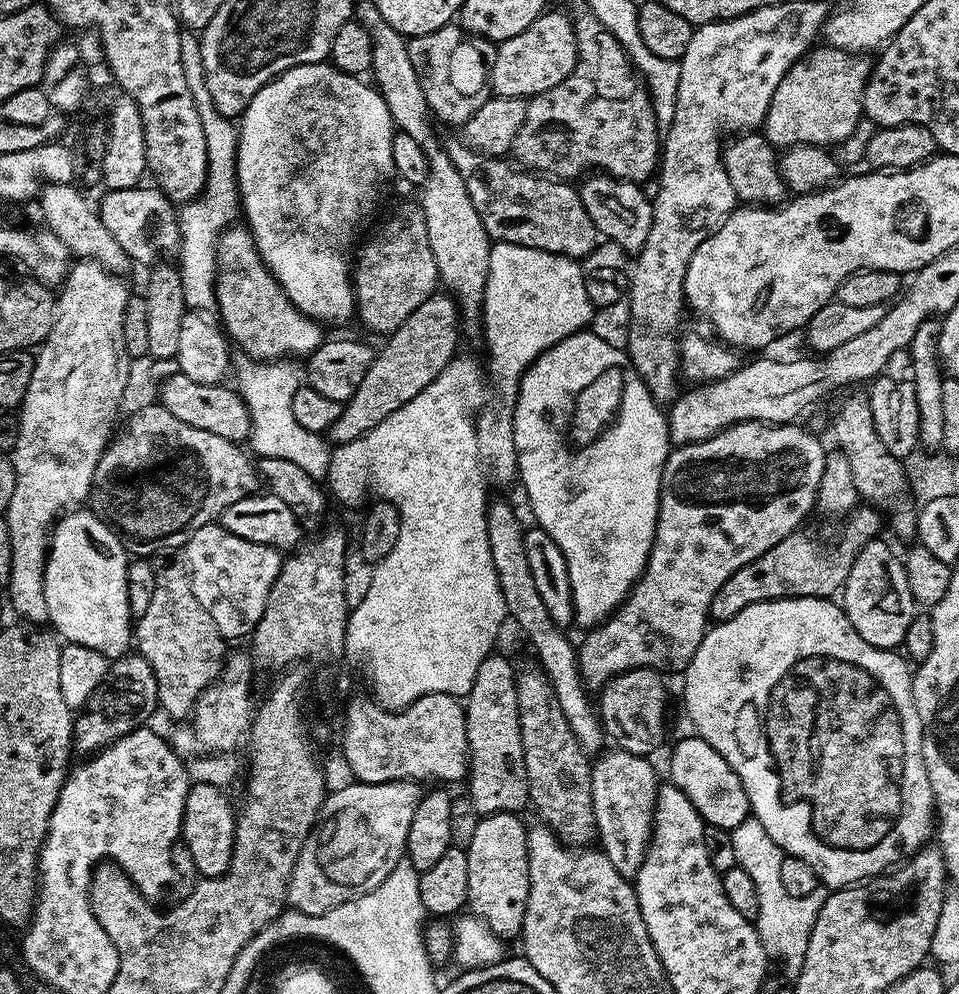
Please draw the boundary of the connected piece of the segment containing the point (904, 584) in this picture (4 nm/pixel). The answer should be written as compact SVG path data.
M884 538L871 540L857 554L848 581L842 589L842 607L848 621L862 634L870 646L899 649L906 638L910 622L918 615L918 605L910 594L910 582L906 578L904 561L892 553Z

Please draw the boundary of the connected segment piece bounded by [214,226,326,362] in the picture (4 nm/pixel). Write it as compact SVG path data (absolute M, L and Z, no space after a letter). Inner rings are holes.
M230 226L220 234L216 242L216 302L215 311L231 343L244 351L245 357L261 362L275 362L281 358L307 358L326 339L321 325L311 316L302 314L290 302L282 286L272 277L272 271L264 264L264 259L256 248L256 243L247 227Z

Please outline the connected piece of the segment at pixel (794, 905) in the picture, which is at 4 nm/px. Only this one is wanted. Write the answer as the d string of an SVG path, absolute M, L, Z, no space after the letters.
M755 818L743 820L737 828L731 829L731 833L737 865L750 874L754 887L758 889L758 918L754 923L762 938L764 951L773 961L780 960L788 978L794 978L802 970L810 930L814 930L814 922L818 922L818 910L822 910L829 889L818 887L814 894L806 894L806 898L793 898L786 894L780 877L782 858L786 853L773 842L770 834L766 834L762 822Z

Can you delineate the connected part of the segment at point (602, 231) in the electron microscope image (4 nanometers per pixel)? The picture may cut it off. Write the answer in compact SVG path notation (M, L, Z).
M592 174L583 181L584 185L579 185L578 191L582 206L586 206L586 214L590 214L590 222L594 222L597 233L603 239L618 242L618 246L622 246L630 254L638 254L642 250L642 246L646 242L646 238L650 234L650 226L652 225L652 200L643 192L639 183L631 180L617 180L615 176L607 174Z

